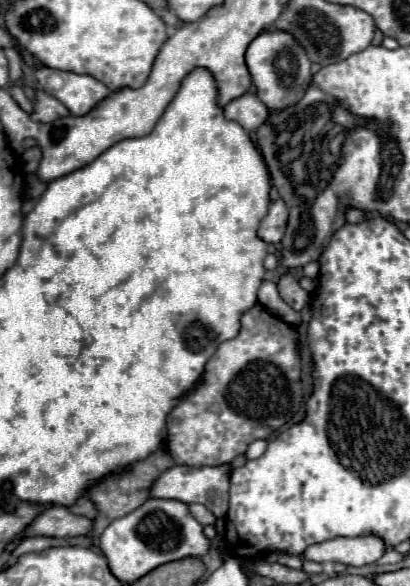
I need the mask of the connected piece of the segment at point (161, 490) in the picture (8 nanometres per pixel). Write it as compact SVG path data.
M219 464L219 466L173 466L159 480L155 480L155 488L151 488L153 498L171 498L181 500L185 504L197 502L207 506L215 516L225 518L227 514L227 492L229 492L229 472L231 464Z

